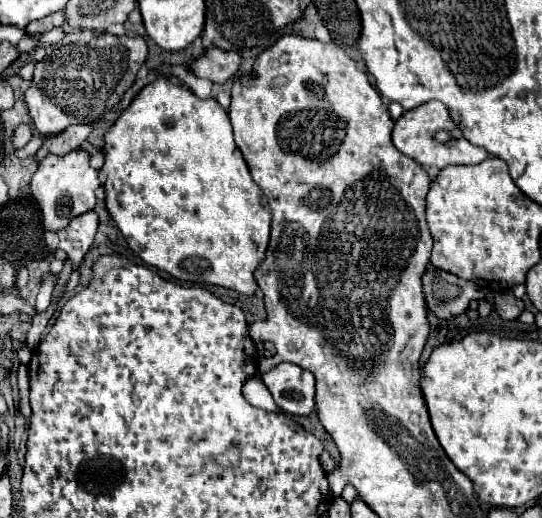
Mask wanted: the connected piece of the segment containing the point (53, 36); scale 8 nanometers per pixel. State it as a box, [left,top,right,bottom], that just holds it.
[39,29,63,47]

